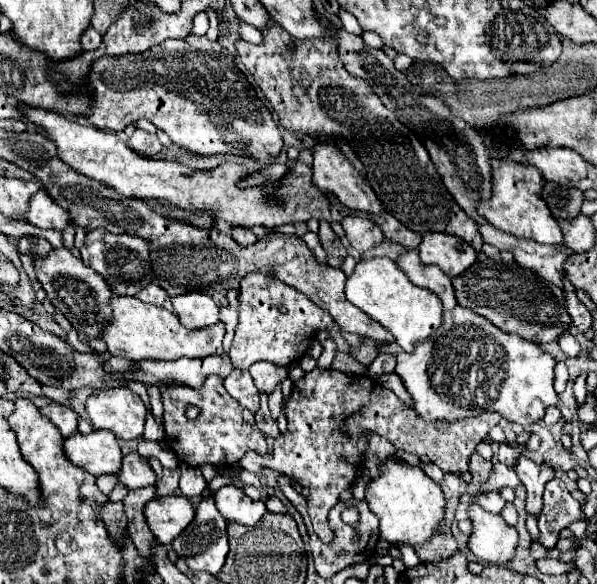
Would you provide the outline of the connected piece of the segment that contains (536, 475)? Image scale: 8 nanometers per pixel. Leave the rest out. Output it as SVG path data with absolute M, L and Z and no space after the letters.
M520 456L514 464L514 472L518 474L520 482L528 490L528 500L526 500L526 512L532 516L540 516L542 512L542 490L548 480L554 478L554 470L548 464L534 464L532 460Z

